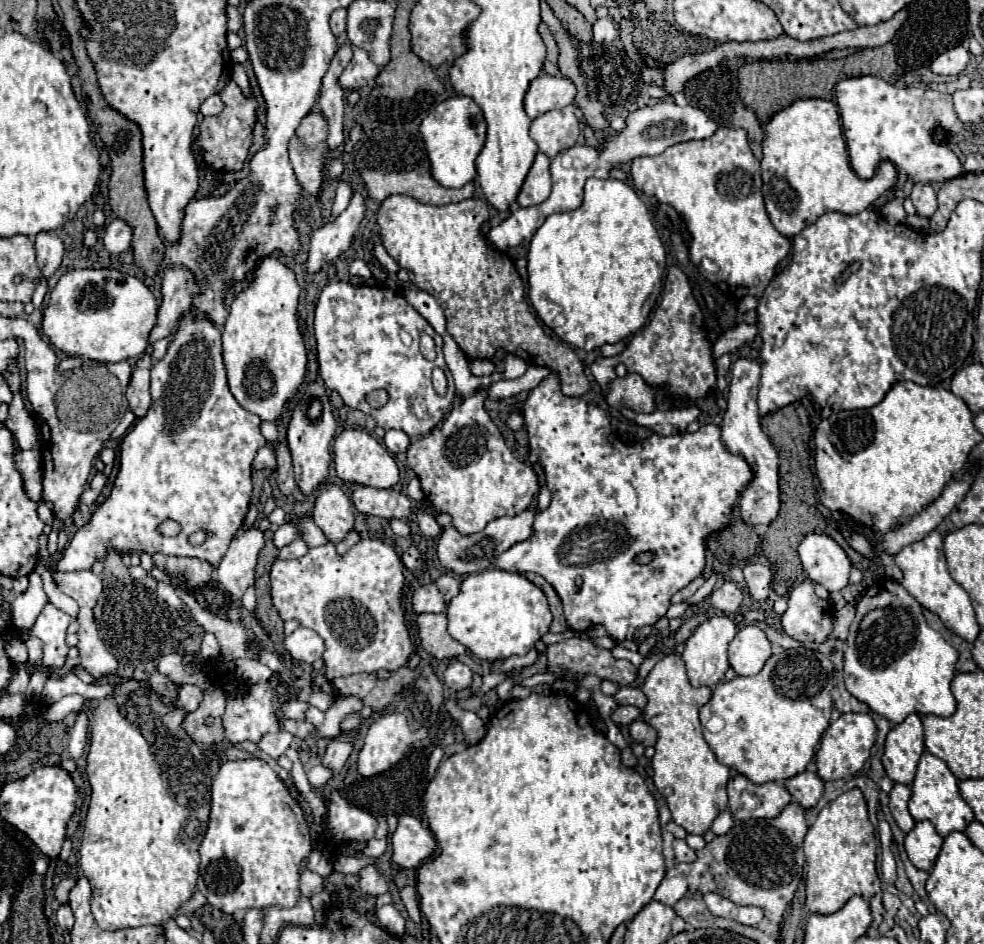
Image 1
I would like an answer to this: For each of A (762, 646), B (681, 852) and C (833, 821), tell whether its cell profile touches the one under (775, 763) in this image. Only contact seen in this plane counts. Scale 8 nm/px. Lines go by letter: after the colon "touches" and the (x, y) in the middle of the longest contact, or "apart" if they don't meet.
A: touches (760, 670)
B: apart
C: apart

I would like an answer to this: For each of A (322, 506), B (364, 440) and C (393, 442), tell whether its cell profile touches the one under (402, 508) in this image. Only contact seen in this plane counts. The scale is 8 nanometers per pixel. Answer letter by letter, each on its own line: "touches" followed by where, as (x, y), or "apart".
A: touches (351, 502)
B: touches (372, 486)
C: apart

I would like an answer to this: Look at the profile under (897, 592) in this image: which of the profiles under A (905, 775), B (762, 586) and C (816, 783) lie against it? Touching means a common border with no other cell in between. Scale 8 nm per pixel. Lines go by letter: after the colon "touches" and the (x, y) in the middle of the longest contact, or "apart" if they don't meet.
A: touches (906, 717)
B: apart
C: apart

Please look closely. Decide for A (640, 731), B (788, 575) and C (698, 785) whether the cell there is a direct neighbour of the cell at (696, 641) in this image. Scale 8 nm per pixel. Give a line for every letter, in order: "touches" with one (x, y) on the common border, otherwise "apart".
A: apart
B: apart
C: touches (688, 676)

